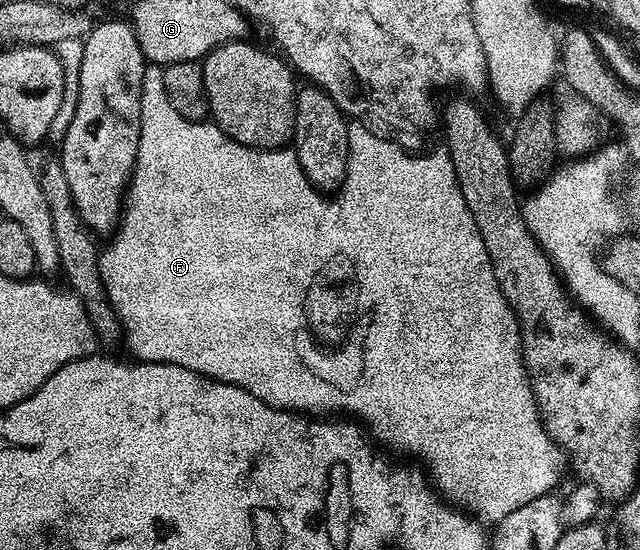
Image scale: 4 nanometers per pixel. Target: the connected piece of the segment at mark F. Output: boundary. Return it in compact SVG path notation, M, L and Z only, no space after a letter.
M146 87L146 98L142 100L140 148L136 150L136 170L132 172L132 181L126 188L126 198L122 204L122 214L118 220L118 226L115 228L115 235L116 239L109 241L108 248L105 251L103 248L99 252L100 279L104 282L104 294L120 322L123 342L128 342L128 347L136 354L133 356L137 360L146 363L182 365L182 369L190 369L199 375L208 375L212 379L246 389L251 395L262 400L267 407L283 409L293 413L307 413L312 417L327 416L327 411L348 410L352 414L349 416L359 420L370 432L373 440L379 441L381 439L385 443L385 445L383 444L385 448L397 447L400 451L409 451L410 454L424 459L425 464L423 463L423 466L430 476L431 486L451 506L475 517L477 520L483 521L485 524L488 522L489 525L495 525L500 522L502 517L514 513L514 509L522 509L522 505L549 494L553 490L552 479L563 477L564 467L566 471L566 456L564 450L548 436L544 423L540 420L540 411L536 407L532 383L528 380L528 370L524 367L524 354L520 352L520 323L516 320L516 312L505 301L504 294L500 291L500 282L496 280L496 274L492 268L492 259L488 256L486 245L478 233L478 225L466 205L466 197L462 197L462 189L456 180L454 165L443 150L436 151L433 155L407 155L402 148L395 147L390 140L375 135L368 127L363 127L360 121L353 122L348 128L348 164L346 165L342 190L329 197L327 194L317 191L312 182L304 175L304 170L298 161L295 150L260 151L257 147L241 147L238 141L230 138L221 127L216 126L215 122L201 121L195 123L186 117L182 117L182 113L178 113L178 109L174 109L174 105L170 105L164 87Z

